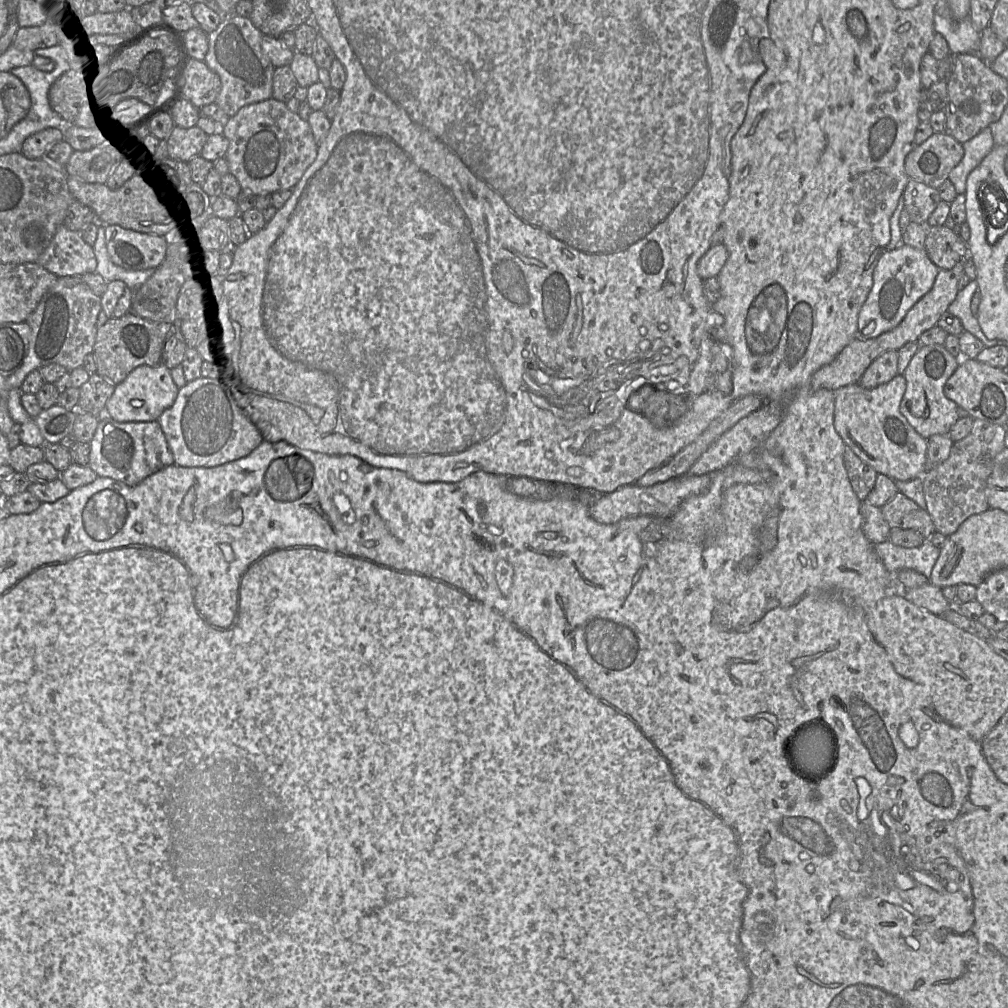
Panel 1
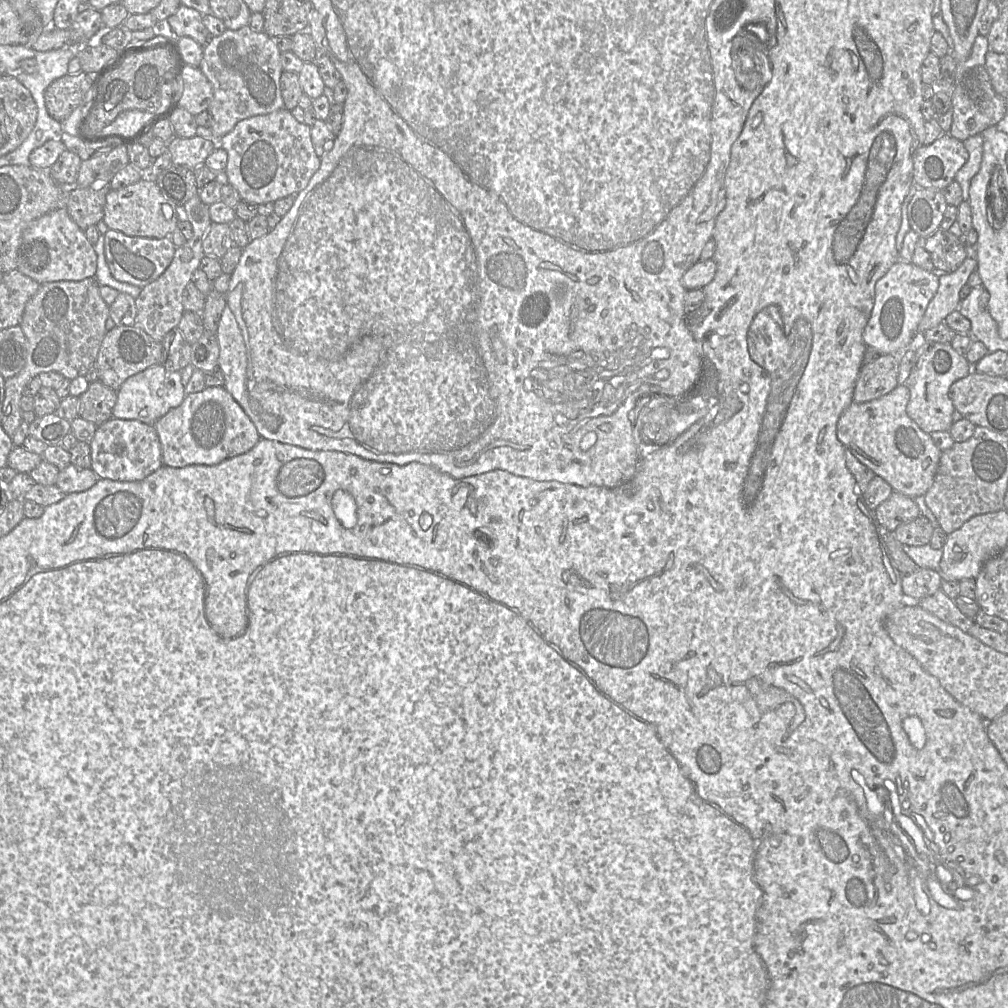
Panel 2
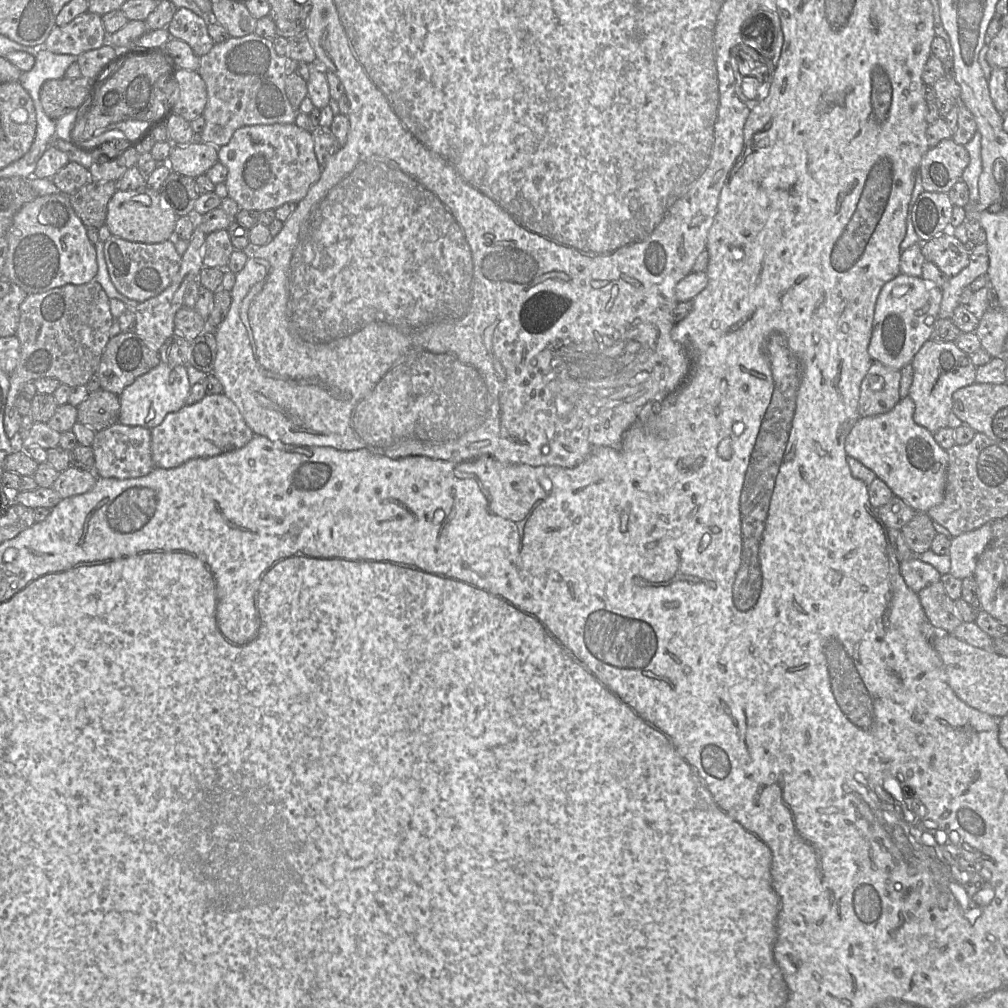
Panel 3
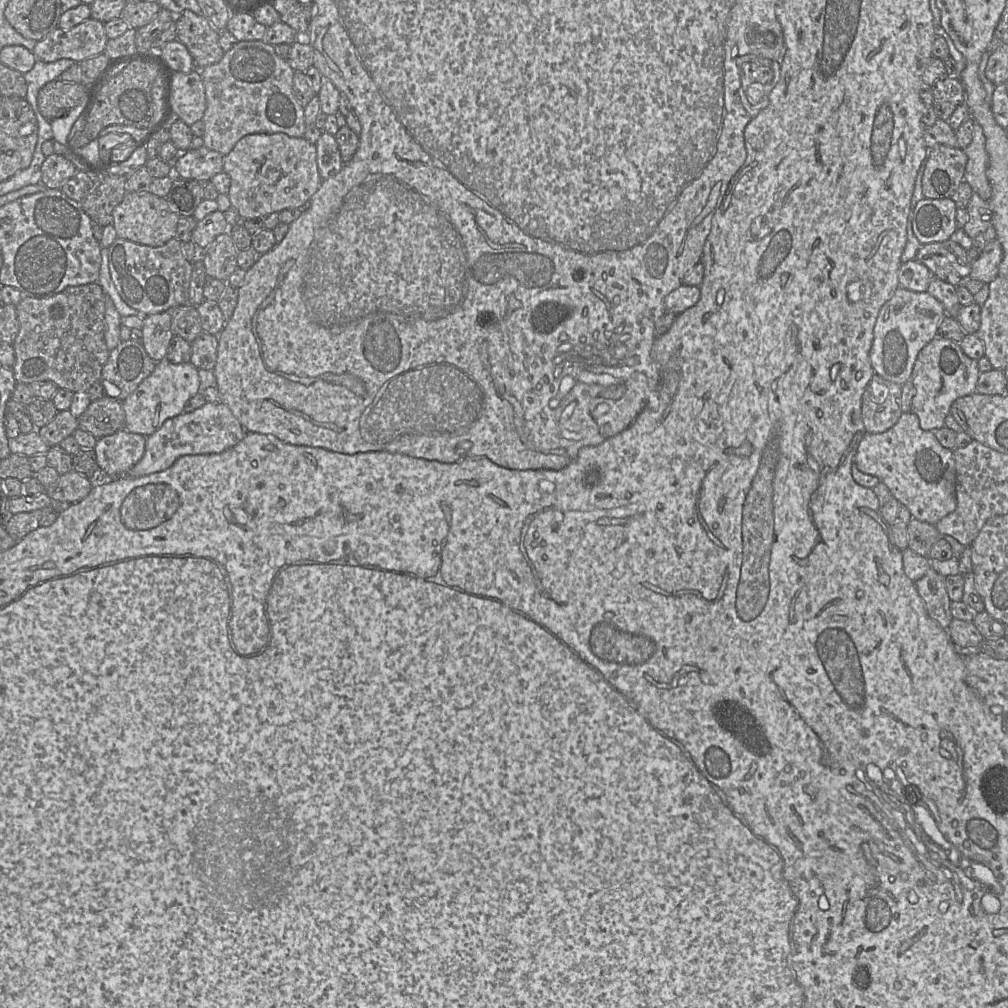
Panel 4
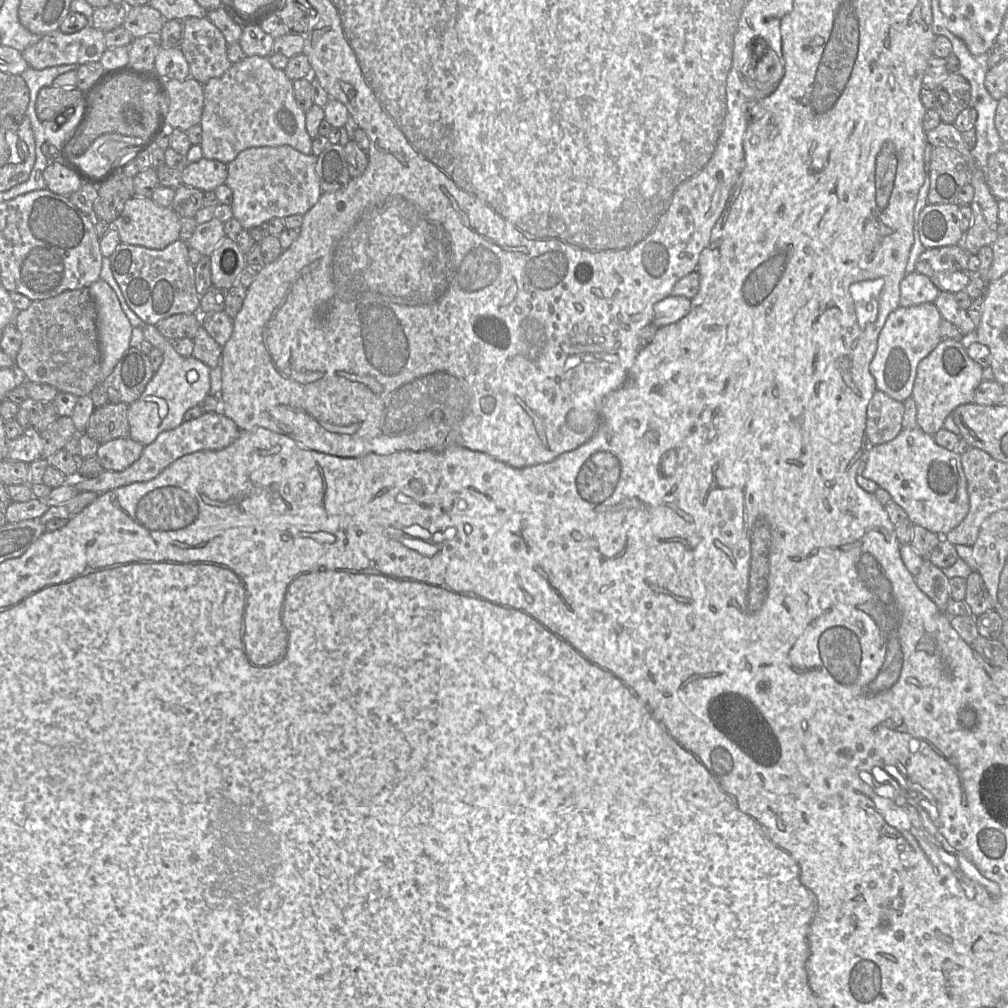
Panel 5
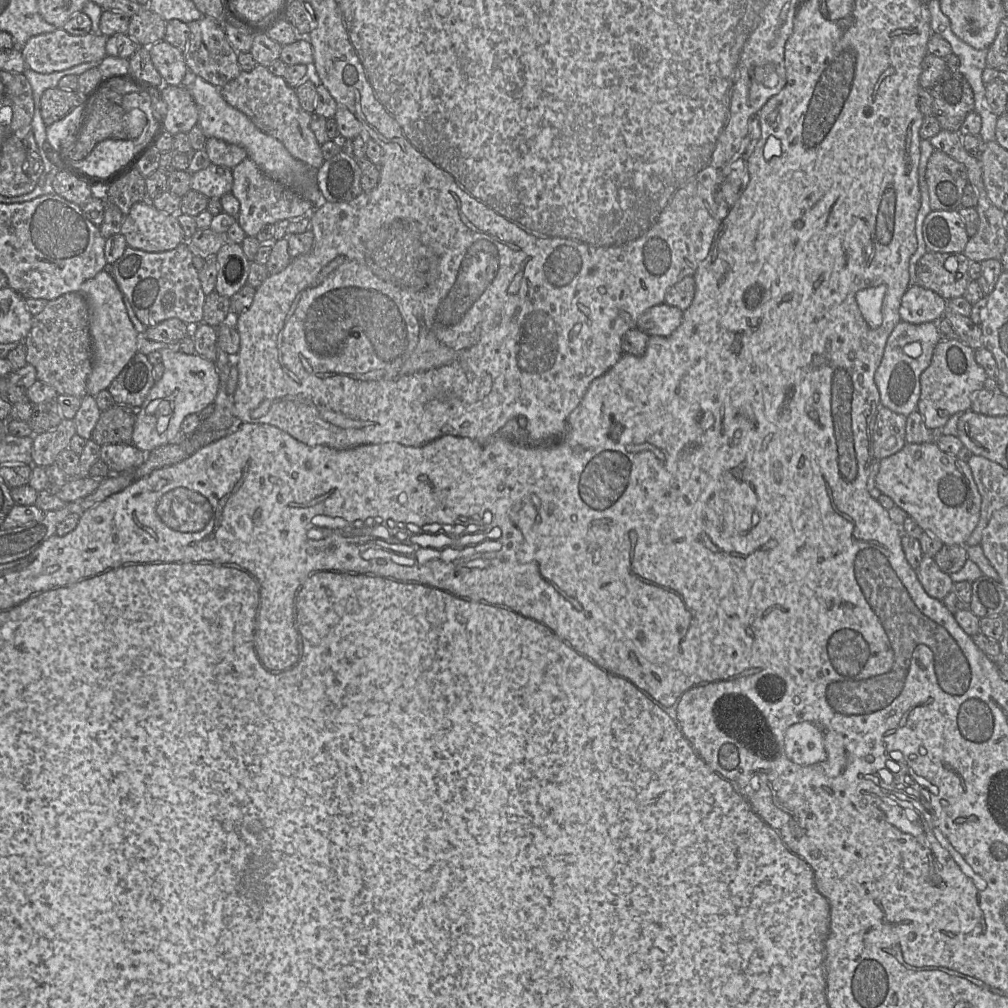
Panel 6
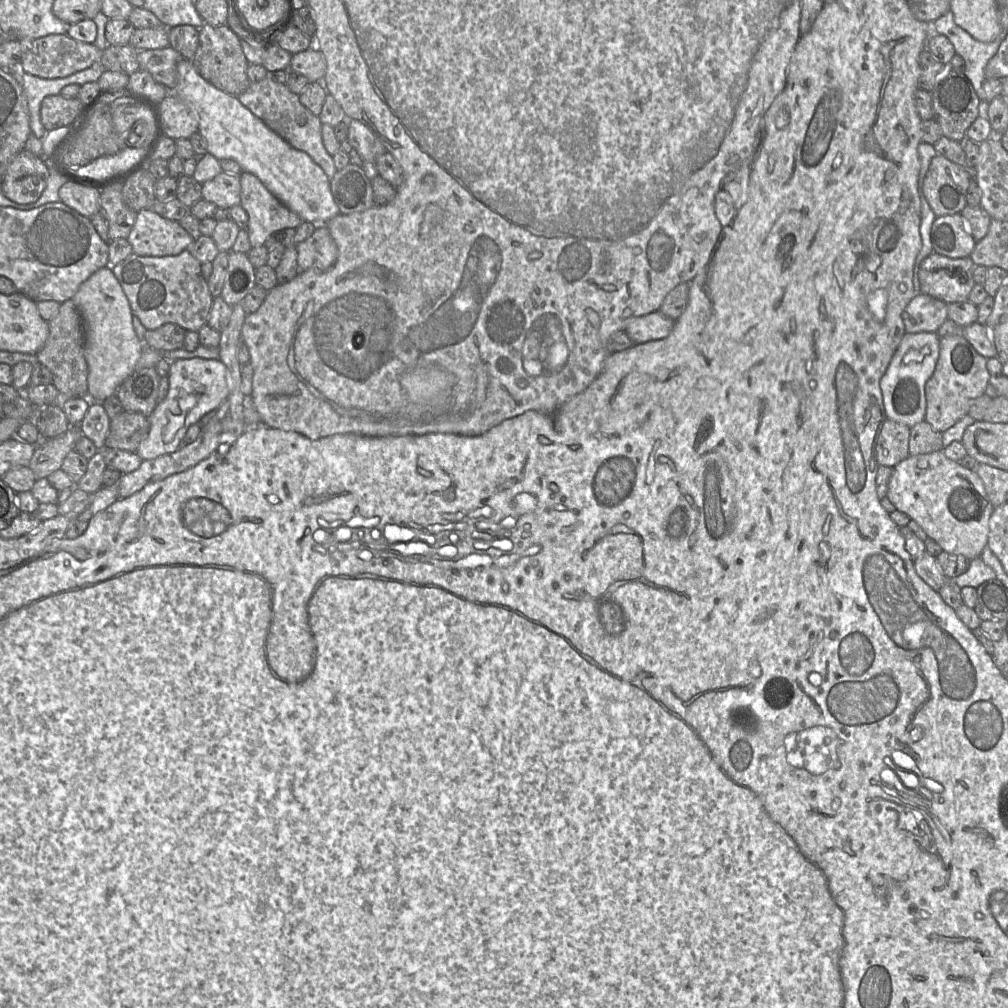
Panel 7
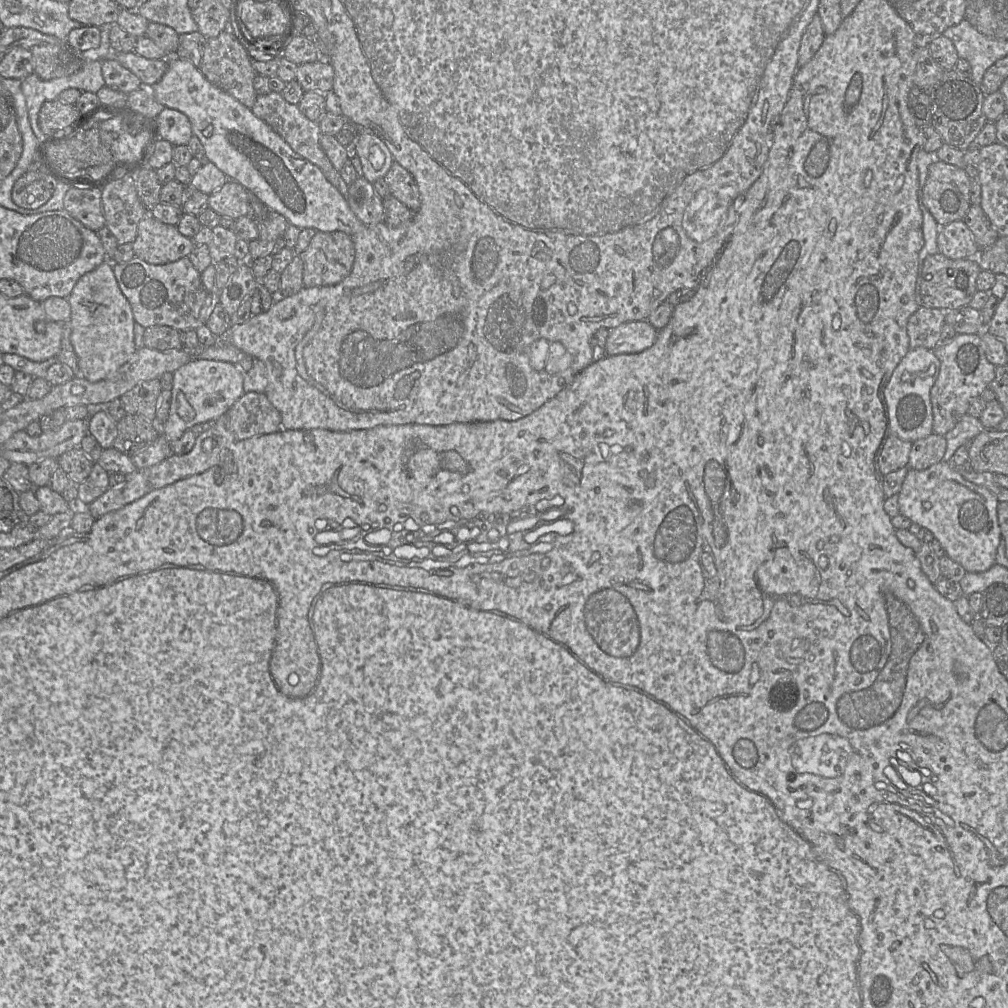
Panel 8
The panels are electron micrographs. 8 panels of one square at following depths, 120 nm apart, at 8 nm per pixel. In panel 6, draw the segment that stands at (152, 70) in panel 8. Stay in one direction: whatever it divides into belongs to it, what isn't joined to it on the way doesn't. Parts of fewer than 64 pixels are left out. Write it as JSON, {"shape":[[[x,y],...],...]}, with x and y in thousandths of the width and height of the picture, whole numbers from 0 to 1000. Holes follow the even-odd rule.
{"shape":[[[163,40],[147,48],[151,63],[159,73],[162,84],[180,84],[186,70],[182,53]]]}

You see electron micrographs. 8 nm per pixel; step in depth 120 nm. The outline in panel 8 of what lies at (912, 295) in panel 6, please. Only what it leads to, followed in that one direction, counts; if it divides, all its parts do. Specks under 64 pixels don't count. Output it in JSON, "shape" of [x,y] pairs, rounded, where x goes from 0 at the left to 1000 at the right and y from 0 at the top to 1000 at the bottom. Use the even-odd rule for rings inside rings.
{"shape":[[[913,303],[901,317],[900,330],[903,345],[917,344],[927,347],[934,340],[934,328],[938,310]]]}

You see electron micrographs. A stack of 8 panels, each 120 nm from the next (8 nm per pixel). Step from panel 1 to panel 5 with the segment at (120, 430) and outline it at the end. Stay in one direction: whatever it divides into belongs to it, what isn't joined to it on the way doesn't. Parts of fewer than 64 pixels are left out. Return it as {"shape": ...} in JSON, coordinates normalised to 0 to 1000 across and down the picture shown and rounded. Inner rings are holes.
{"shape":[[[127,433],[99,440],[95,451],[104,466],[118,468],[131,461],[142,445],[141,439]]]}

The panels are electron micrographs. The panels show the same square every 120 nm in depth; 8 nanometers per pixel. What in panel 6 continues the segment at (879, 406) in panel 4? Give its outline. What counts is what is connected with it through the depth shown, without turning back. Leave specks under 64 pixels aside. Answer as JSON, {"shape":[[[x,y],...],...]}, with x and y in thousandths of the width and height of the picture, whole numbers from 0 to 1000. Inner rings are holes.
{"shape":[[[874,402],[865,425],[865,449],[868,456],[875,456],[893,447],[898,436],[899,413]]]}

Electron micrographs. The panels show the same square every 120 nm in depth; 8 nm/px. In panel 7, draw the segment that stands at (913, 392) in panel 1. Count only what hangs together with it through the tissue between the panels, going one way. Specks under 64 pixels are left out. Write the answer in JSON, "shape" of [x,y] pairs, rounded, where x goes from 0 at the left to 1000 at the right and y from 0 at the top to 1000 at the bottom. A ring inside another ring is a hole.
{"shape":[[[952,330],[933,335],[932,353],[925,373],[918,381],[919,409],[917,418],[933,430],[960,412],[966,396],[977,390],[981,380],[979,356],[972,352]]]}

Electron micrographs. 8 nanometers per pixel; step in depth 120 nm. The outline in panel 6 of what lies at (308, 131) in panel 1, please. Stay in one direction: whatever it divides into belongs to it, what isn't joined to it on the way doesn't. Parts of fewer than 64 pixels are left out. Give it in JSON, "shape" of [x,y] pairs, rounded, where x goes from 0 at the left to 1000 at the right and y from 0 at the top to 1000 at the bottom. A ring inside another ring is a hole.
{"shape":[[[247,156],[231,167],[230,173],[229,191],[238,202],[234,219],[245,234],[254,235],[263,224],[272,223],[280,218],[288,219],[307,214],[313,206],[308,199],[261,172]]]}

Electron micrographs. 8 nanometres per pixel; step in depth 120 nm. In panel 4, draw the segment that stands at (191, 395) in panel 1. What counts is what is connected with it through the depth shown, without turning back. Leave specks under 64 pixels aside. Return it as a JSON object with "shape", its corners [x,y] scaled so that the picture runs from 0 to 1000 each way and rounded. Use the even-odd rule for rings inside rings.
{"shape":[[[204,399],[191,409],[182,409],[166,416],[159,426],[147,433],[141,454],[124,472],[138,474],[163,467],[170,463],[178,453],[184,451],[220,449],[237,439],[244,430],[245,428],[225,402],[220,399]]]}

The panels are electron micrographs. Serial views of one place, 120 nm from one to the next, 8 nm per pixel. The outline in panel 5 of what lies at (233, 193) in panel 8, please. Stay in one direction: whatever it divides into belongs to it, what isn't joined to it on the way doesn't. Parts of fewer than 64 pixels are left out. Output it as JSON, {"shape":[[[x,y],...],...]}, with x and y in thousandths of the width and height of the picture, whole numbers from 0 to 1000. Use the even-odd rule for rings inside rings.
{"shape":[[[201,156],[195,161],[187,162],[181,170],[181,182],[201,190],[212,189],[216,185],[224,183],[225,164]]]}

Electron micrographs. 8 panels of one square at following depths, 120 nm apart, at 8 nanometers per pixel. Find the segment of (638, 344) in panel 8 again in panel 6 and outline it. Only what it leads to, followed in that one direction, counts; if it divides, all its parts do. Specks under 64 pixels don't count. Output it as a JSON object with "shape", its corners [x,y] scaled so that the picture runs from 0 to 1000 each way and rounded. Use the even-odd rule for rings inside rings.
{"shape":[[[656,301],[645,305],[635,313],[631,325],[644,333],[664,333],[675,323],[677,316],[676,307]]]}

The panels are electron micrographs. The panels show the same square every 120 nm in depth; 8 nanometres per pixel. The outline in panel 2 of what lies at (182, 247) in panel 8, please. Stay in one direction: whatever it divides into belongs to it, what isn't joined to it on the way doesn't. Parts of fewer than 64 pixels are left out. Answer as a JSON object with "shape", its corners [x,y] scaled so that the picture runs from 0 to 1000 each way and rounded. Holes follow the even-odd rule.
{"shape":[[[145,173],[137,181],[118,188],[109,188],[105,194],[102,218],[108,227],[121,230],[130,235],[141,235],[149,237],[161,237],[169,235],[177,227],[177,221],[181,214],[181,206],[177,206],[170,199],[166,198],[160,191],[153,178],[149,178]]]}

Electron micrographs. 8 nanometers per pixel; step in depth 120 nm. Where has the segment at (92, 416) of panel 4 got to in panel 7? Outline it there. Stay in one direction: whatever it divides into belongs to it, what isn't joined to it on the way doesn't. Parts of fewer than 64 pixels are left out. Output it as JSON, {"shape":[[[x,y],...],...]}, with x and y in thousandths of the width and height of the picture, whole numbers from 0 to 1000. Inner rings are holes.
{"shape":[[[122,407],[109,415],[103,444],[135,448],[139,439],[147,433],[148,428],[148,414],[139,409]]]}

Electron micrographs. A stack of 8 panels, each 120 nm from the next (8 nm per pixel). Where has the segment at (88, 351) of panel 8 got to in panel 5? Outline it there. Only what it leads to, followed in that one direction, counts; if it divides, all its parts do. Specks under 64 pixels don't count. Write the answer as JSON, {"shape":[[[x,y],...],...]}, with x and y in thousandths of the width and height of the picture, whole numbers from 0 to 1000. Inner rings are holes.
{"shape":[[[99,276],[87,286],[96,308],[100,380],[111,370],[122,351],[129,345],[132,324],[121,308],[115,291],[107,281]]]}

